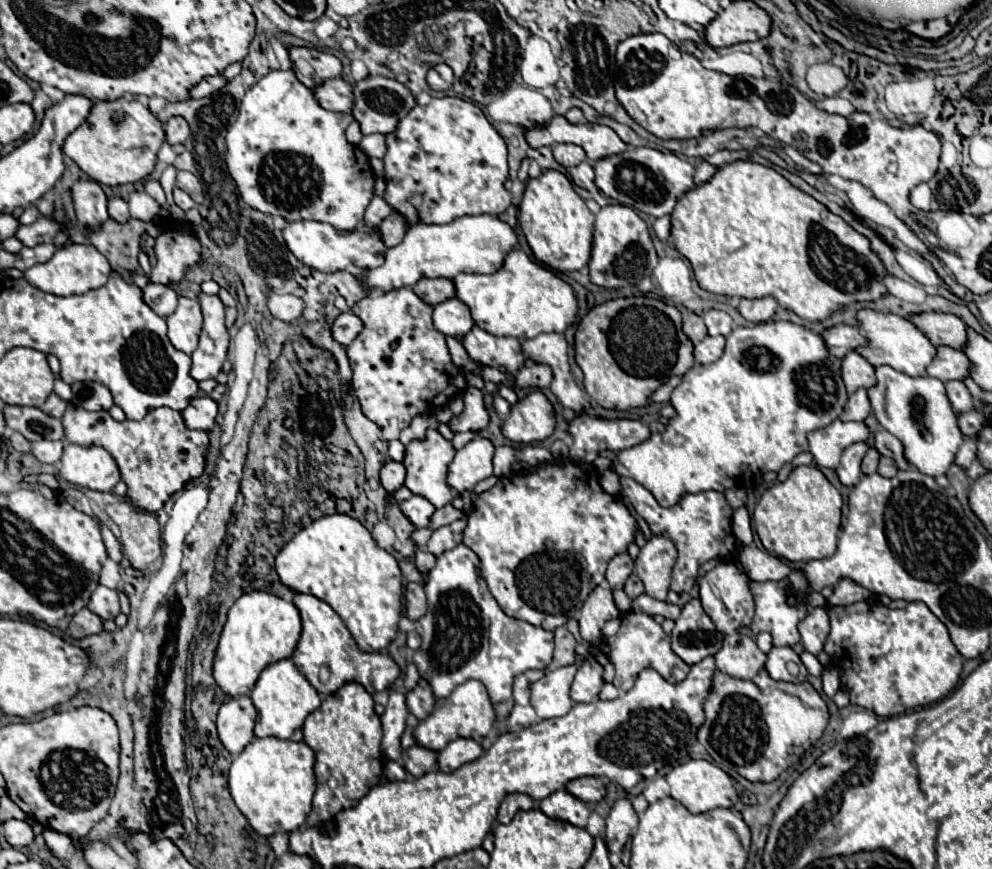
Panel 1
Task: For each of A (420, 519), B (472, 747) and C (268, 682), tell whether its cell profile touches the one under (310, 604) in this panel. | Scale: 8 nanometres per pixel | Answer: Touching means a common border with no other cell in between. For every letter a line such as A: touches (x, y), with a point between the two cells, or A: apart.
A: apart
B: apart
C: touches (306, 677)

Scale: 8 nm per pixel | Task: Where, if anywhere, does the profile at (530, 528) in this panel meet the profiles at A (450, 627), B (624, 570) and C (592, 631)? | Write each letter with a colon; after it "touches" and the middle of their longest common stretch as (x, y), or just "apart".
A: touches (513, 616)
B: touches (609, 562)
C: touches (587, 596)

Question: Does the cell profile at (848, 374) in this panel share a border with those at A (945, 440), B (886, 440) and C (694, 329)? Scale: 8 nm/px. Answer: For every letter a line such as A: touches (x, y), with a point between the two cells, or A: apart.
A: touches (875, 379)
B: apart
C: apart

